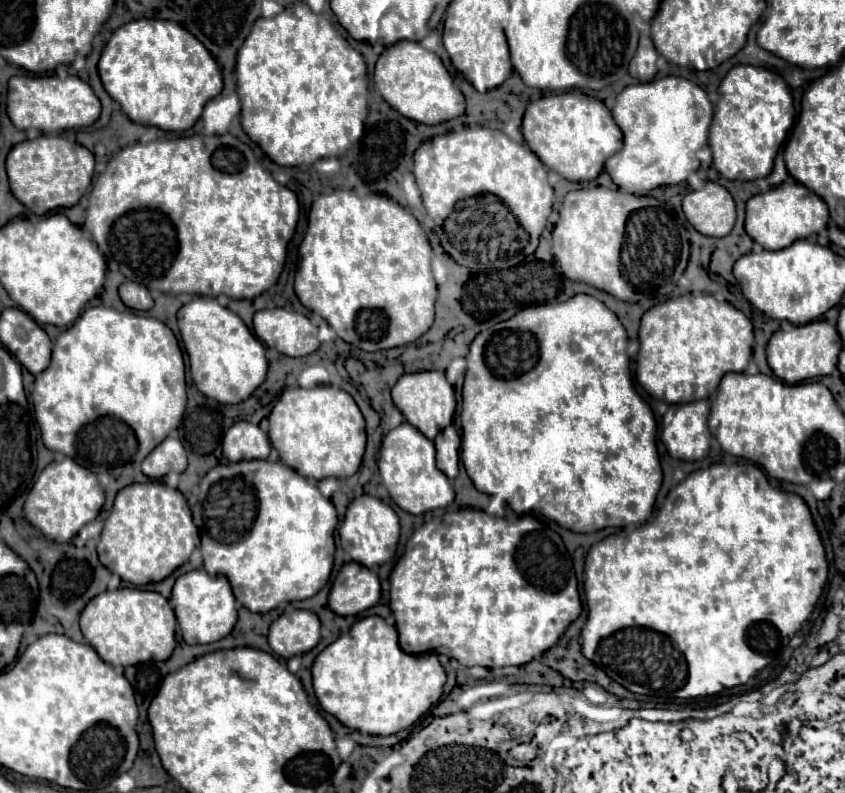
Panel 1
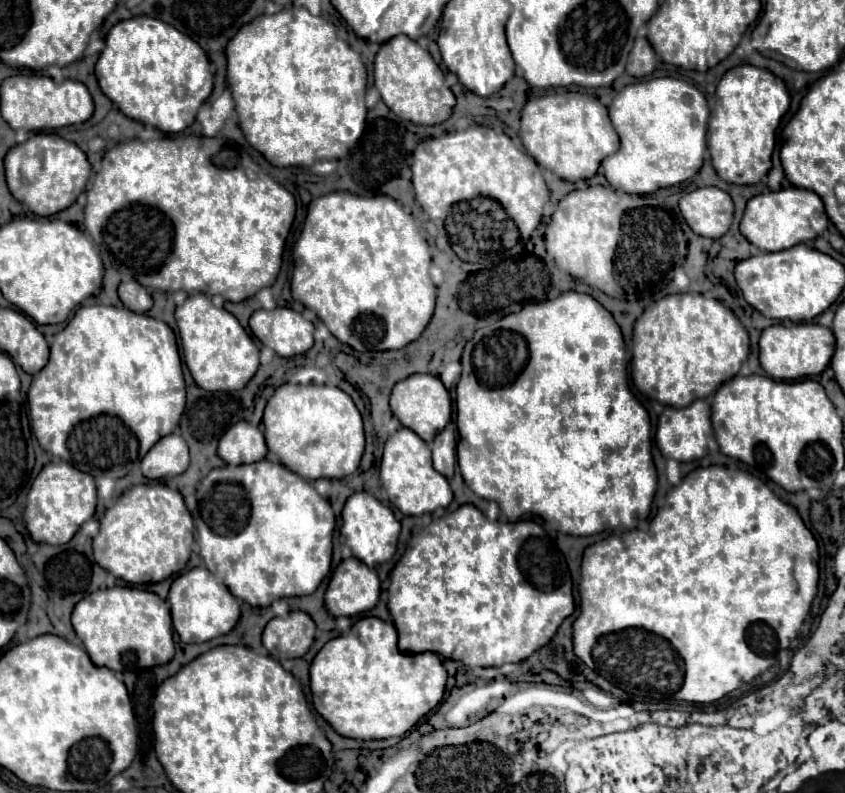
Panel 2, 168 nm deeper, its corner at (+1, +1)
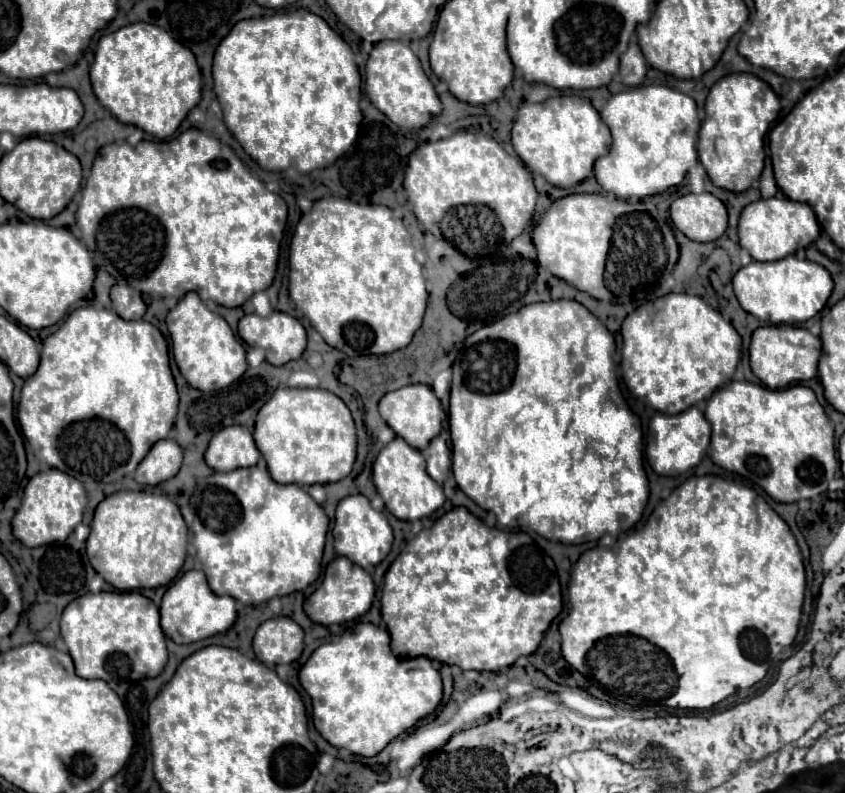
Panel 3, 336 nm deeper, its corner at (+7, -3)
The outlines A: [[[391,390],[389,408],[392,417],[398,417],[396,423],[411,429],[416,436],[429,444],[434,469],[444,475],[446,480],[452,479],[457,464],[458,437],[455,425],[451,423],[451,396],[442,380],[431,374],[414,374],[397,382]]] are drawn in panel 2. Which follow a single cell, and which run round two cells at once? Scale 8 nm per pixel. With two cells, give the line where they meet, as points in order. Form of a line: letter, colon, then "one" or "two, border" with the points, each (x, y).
A: two, border (450, 423), (434, 437), (431, 444)

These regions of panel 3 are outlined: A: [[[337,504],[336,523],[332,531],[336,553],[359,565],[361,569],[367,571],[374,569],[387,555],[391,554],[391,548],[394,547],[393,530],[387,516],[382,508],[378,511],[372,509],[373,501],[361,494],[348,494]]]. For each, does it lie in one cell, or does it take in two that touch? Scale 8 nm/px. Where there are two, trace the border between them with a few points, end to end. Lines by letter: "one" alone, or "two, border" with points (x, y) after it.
A: one

